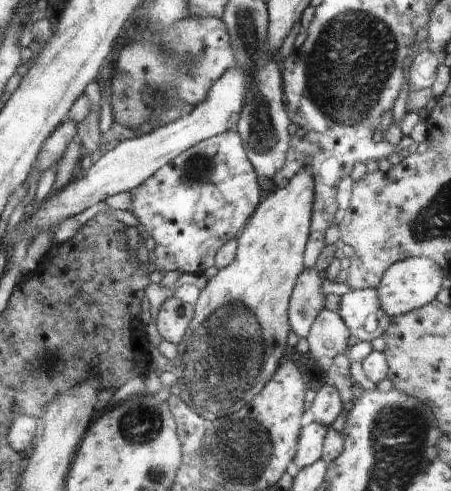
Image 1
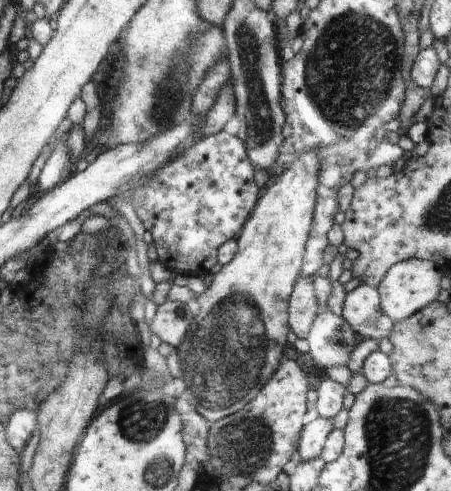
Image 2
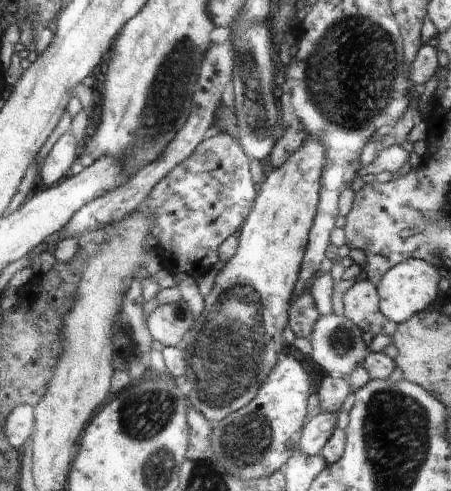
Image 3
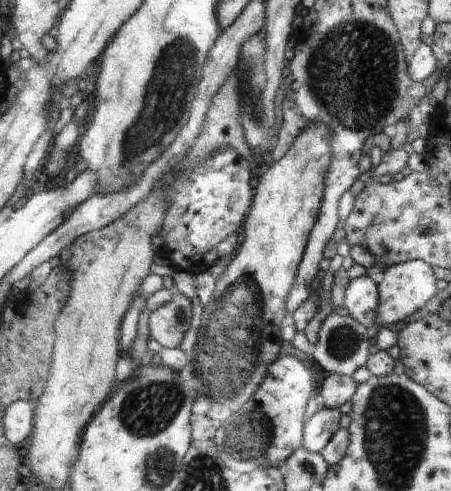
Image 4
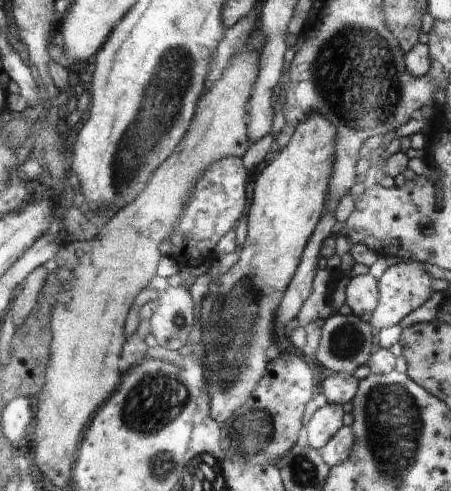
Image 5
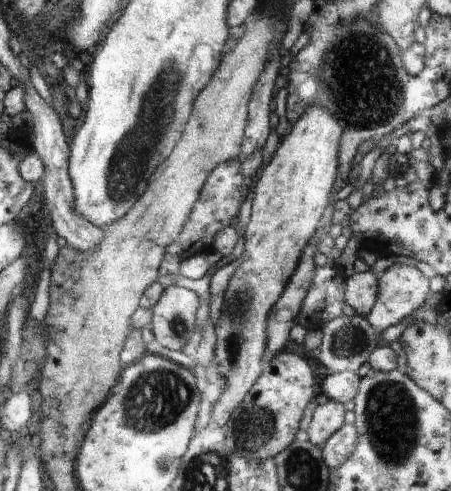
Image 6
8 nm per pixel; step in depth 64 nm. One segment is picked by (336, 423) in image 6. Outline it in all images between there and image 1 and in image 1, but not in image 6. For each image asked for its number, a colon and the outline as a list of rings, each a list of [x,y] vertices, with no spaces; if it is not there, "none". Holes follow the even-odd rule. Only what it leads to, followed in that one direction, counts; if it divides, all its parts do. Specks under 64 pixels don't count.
1: [[[311,422],[309,426],[303,428],[299,448],[297,448],[297,458],[295,458],[295,466],[299,470],[309,468],[323,458],[327,434],[329,434],[329,428],[319,422]]]
2: [[[321,416],[315,422],[307,424],[303,430],[303,436],[301,436],[301,450],[297,452],[299,458],[301,460],[321,458],[333,430],[335,430],[335,420],[321,418]]]
3: [[[321,412],[311,422],[307,422],[305,430],[303,430],[303,440],[301,440],[299,452],[305,456],[319,456],[321,450],[331,440],[331,436],[335,434],[335,430],[339,428],[339,416],[341,416],[341,412],[337,412],[337,414]]]
4: [[[321,408],[309,420],[309,424],[305,424],[305,448],[315,454],[321,454],[323,448],[327,448],[333,436],[341,430],[341,418],[341,410]]]
5: [[[323,406],[321,410],[315,412],[313,420],[307,424],[307,440],[315,450],[323,450],[333,436],[341,432],[345,426],[345,412],[341,406]]]

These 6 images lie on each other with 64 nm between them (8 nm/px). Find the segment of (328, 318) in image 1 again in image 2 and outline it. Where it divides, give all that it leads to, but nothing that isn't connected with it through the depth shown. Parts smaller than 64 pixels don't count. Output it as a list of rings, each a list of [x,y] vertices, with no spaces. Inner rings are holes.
[[[323,310],[313,324],[311,336],[307,338],[309,352],[323,370],[347,366],[355,354],[355,348],[359,346],[357,336],[359,334],[353,330],[353,324],[347,322],[345,316]]]

